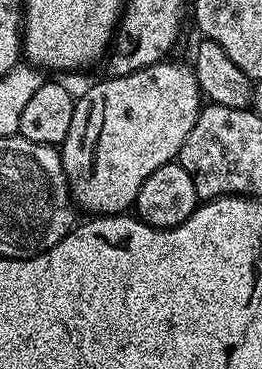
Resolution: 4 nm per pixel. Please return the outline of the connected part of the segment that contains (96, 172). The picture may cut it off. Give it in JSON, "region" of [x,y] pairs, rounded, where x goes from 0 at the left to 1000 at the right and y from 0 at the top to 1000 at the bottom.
{"region":[[[660,160],[565,176],[511,198],[405,211],[405,220],[363,222],[313,263],[290,266],[271,355],[256,355],[256,377],[225,396],[275,542],[298,558],[309,553],[340,583],[462,583],[504,569],[546,496],[687,417],[775,293],[775,255],[733,184],[718,173],[672,176]]]}

